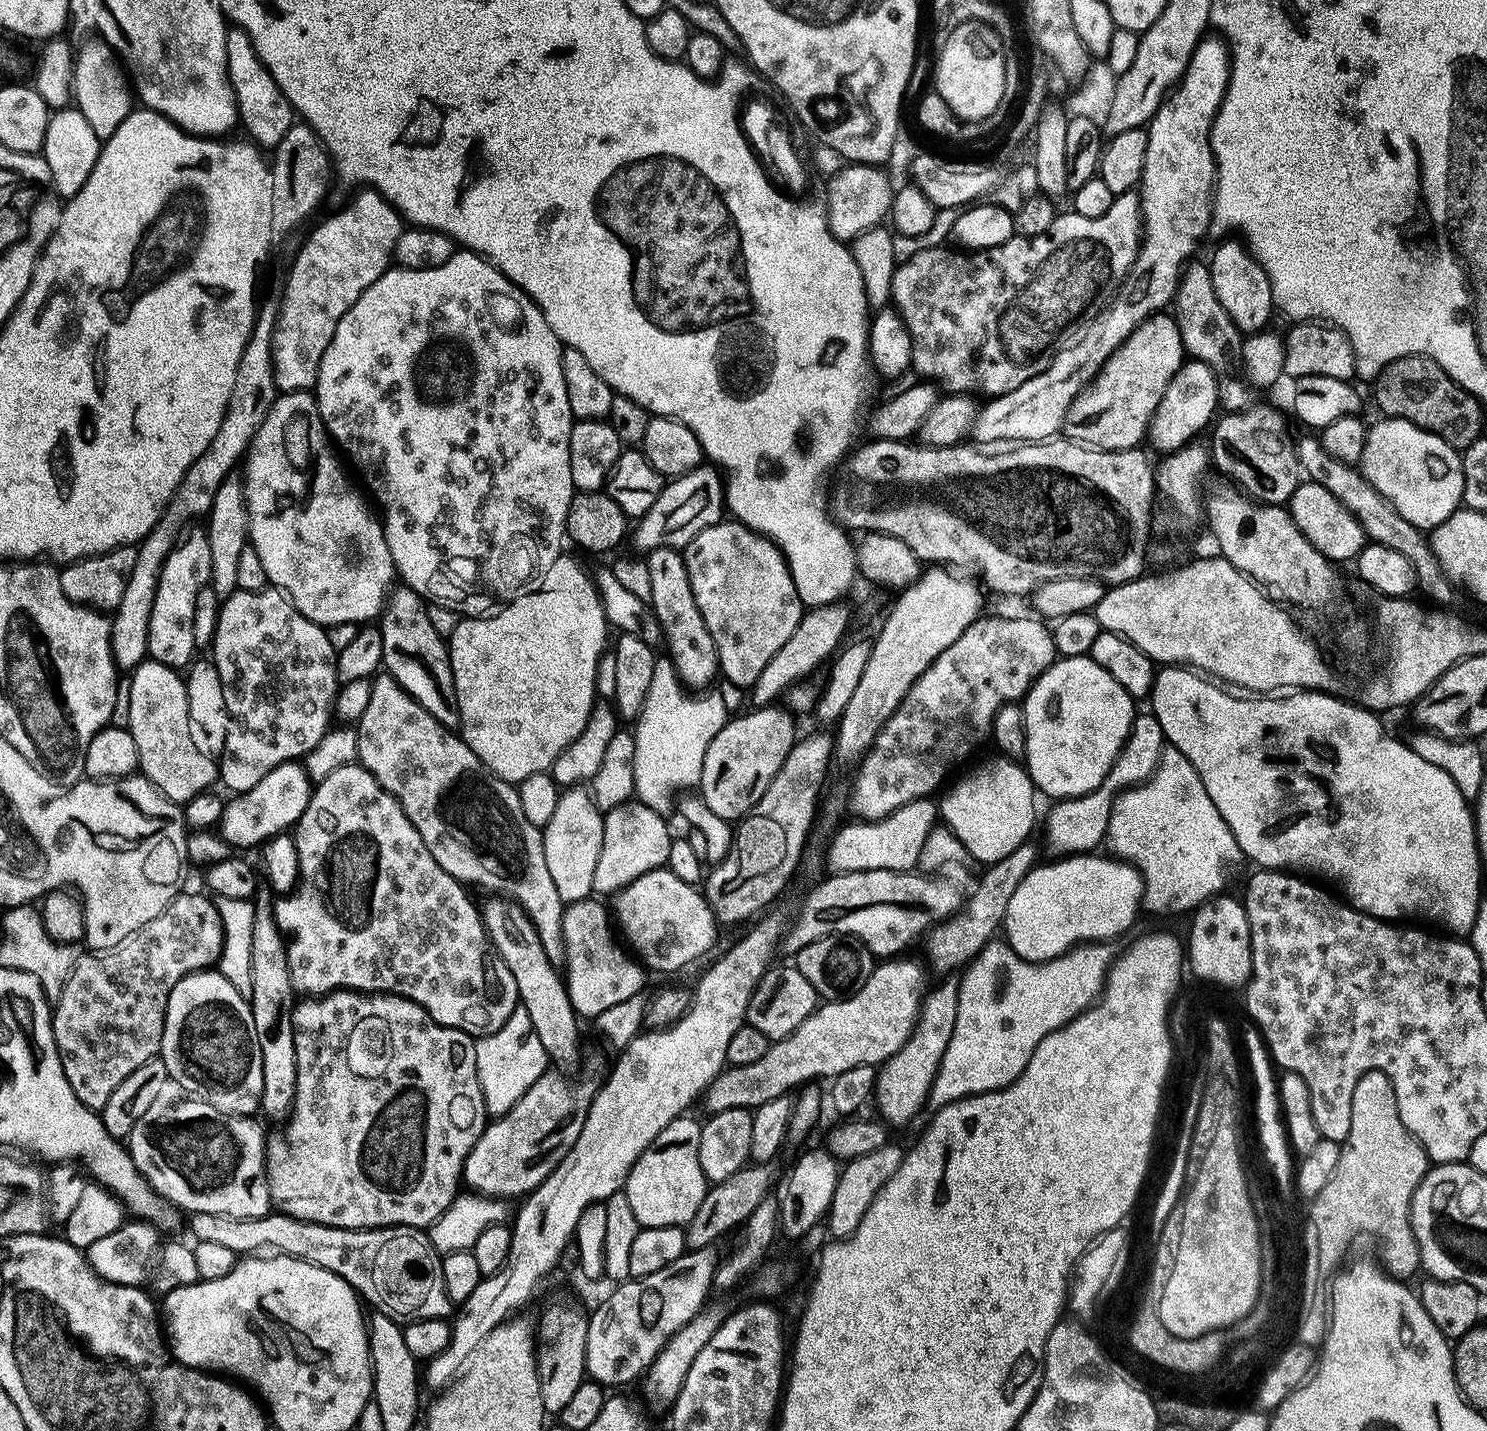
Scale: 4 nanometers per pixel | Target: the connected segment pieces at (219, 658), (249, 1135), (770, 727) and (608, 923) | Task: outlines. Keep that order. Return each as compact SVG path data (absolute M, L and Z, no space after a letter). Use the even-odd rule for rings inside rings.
M269 586L257 592L241 592L237 590L233 596L227 597L220 606L218 630L216 631L216 640L212 643L210 649L210 656L216 665L218 674L222 678L222 690L226 690L226 710L228 711L230 723L228 725L228 737L226 738L224 754L218 765L219 779L222 784L229 788L229 793L239 794L254 790L254 786L258 786L258 782L262 782L262 778L269 776L278 766L303 761L319 746L324 736L333 727L334 707L338 695L338 677L336 675L338 654L334 650L334 646L330 646L327 631L312 622L310 618L304 617L296 608L295 602L288 596L288 593L283 592L281 588Z
M168 1079L166 1086L162 1086L162 1094L158 1098L158 1102L154 1102L154 1107L146 1113L146 1118L142 1118L142 1122L138 1122L138 1126L134 1126L134 1134L128 1137L126 1147L132 1153L132 1161L136 1169L140 1171L145 1178L148 1179L148 1185L155 1192L170 1195L170 1203L173 1208L184 1214L192 1216L201 1216L202 1214L214 1214L222 1218L230 1218L231 1220L257 1220L258 1218L266 1218L273 1211L272 1195L270 1194L270 1186L268 1185L268 1143L266 1141L266 1132L256 1125L255 1119L247 1116L227 1116L220 1109L210 1106L205 1100L189 1098L187 1090L178 1082Z
M780 706L764 707L752 710L749 716L740 716L729 719L725 728L713 740L713 744L706 754L705 770L698 787L699 795L704 804L722 820L729 822L739 821L748 816L756 807L767 788L776 780L776 775L782 770L786 758L796 747L798 735L796 736L796 724L793 713Z
M596 898L578 901L567 911L564 924L562 923L562 945L564 944L564 952L568 955L566 983L577 1016L594 1022L606 1014L606 1010L614 1010L614 1006L622 1006L622 1002L630 1002L641 995L646 969L618 939L609 909L607 912Z

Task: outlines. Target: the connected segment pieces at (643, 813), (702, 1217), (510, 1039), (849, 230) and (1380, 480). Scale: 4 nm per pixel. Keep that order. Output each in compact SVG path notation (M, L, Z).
M629 802L622 808L613 808L604 817L605 842L594 874L597 893L619 894L638 878L665 867L670 858L674 834L668 829L663 815L639 802Z
M756 1162L734 1174L734 1178L726 1178L726 1182L711 1185L706 1194L706 1202L702 1202L698 1214L694 1214L694 1218L686 1225L687 1247L692 1250L711 1248L719 1245L719 1240L727 1232L747 1225L754 1213L762 1206L764 1199L773 1195L772 1183L775 1180L776 1172L772 1166L764 1162Z
M523 1010L514 1013L498 1034L483 1037L476 1045L476 1053L484 1101L492 1118L506 1115L550 1068L546 1046L542 1046L542 1038L538 1038L530 1014Z
M852 164L826 184L828 198L828 225L832 233L845 242L857 240L862 234L881 227L889 219L894 199L892 180L880 166Z
M1387 418L1381 421L1381 424L1377 428L1373 427L1368 434L1366 454L1362 461L1364 477L1372 483L1374 490L1378 490L1378 494L1382 494L1384 499L1390 501L1394 510L1402 514L1402 518L1406 518L1406 522L1421 530L1442 526L1442 522L1449 520L1455 512L1461 511L1464 504L1466 478L1461 453L1451 448L1442 438L1422 430L1417 424Z

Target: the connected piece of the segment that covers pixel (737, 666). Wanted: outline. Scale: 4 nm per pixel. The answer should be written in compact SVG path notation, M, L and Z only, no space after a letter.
M721 522L712 528L702 530L702 534L698 534L698 538L694 538L694 542L690 542L690 546L684 552L684 561L690 574L690 586L694 586L694 598L698 602L698 610L702 610L702 618L706 618L706 626L714 638L716 649L720 655L720 670L723 679L728 679L736 688L751 690L758 682L758 678L762 677L762 672L766 670L766 666L774 661L774 656L782 650L782 646L786 646L786 642L790 642L790 638L794 638L794 630L798 630L798 626L803 622L806 609L800 601L800 595L794 584L792 571L788 568L788 560L784 557L783 552L780 551L779 546L769 540L767 536L762 536L759 532L751 532L749 528L745 528L739 522L728 523Z

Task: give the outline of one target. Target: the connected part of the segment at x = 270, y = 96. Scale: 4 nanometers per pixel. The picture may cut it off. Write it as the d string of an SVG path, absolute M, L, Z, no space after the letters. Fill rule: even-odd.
M239 30L228 34L228 77L238 102L240 124L248 131L247 139L261 149L275 150L298 123L298 117L270 70L258 58L248 35Z

